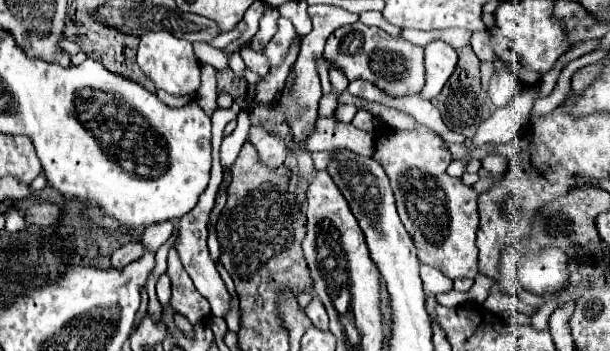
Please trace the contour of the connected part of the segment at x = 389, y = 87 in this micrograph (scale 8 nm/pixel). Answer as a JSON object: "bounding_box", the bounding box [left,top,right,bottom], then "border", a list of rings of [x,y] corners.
{"bounding_box":[325,20,425,96],"border":[[[359,20],[337,28],[333,36],[327,38],[325,60],[343,70],[349,80],[369,80],[389,96],[411,96],[417,94],[425,84],[421,46],[415,46],[403,38],[395,40],[385,30],[365,26]]]}

